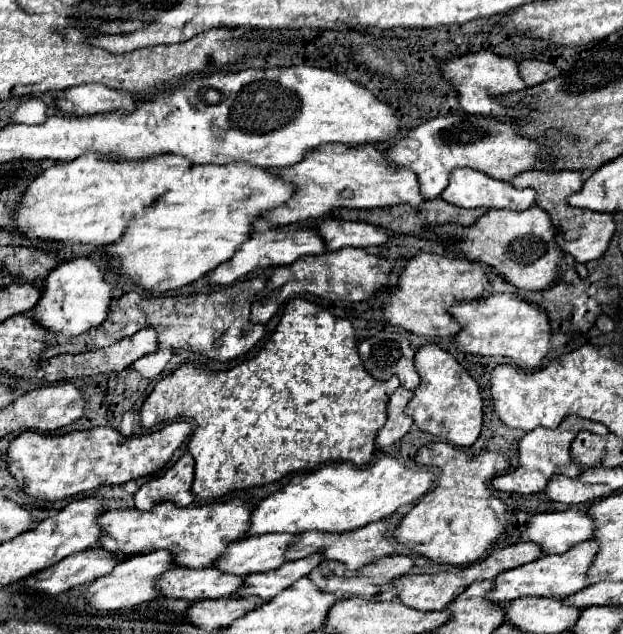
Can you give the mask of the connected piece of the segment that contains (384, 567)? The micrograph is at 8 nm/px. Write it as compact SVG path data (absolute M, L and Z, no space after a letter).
M393 555L393 557L383 557L377 559L369 565L363 565L357 571L347 571L339 561L321 561L307 577L317 585L317 589L325 593L337 593L337 597L363 597L363 599L375 599L377 595L385 591L393 591L391 581L395 577L407 575L413 569L413 561L405 555Z

